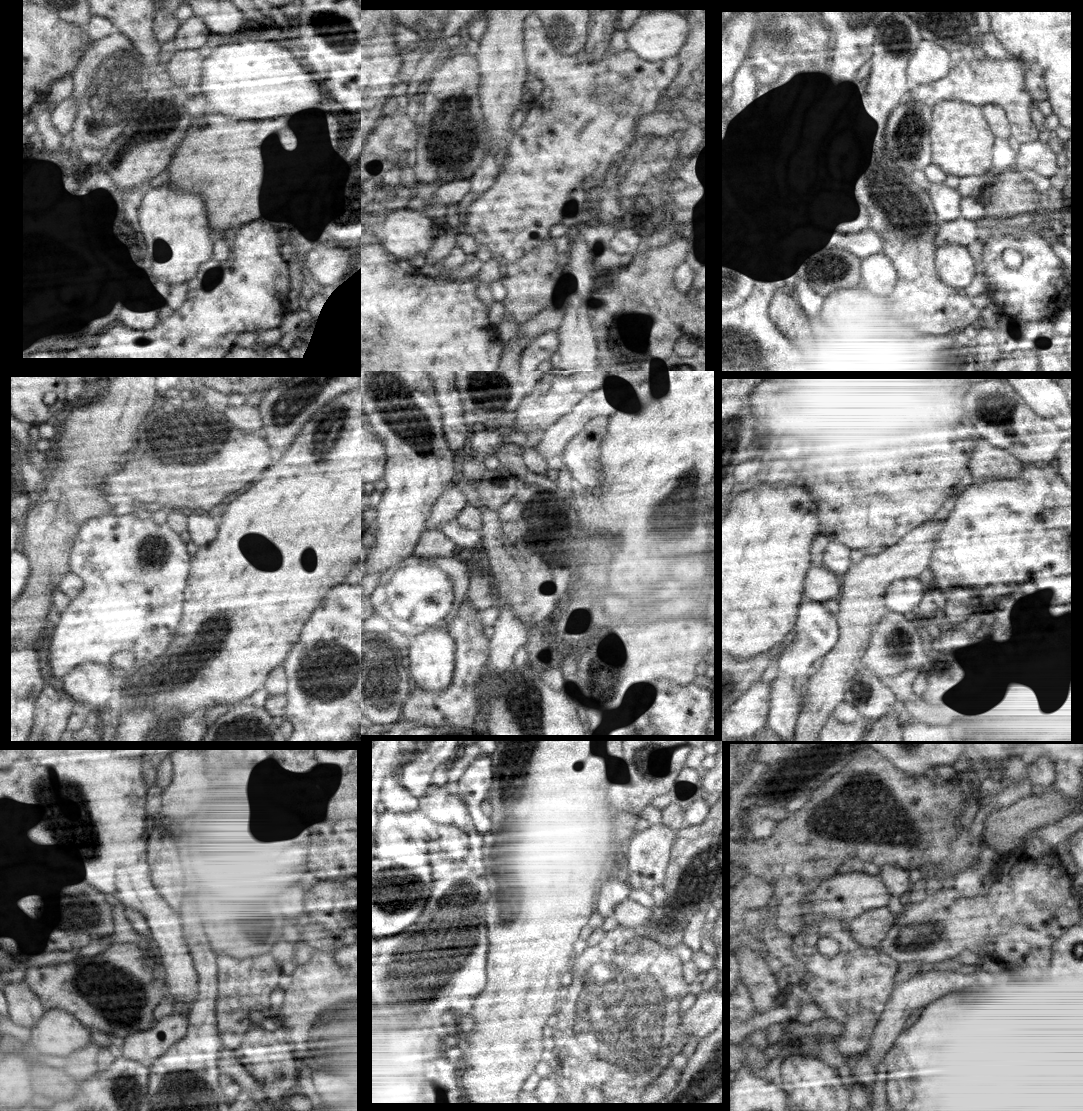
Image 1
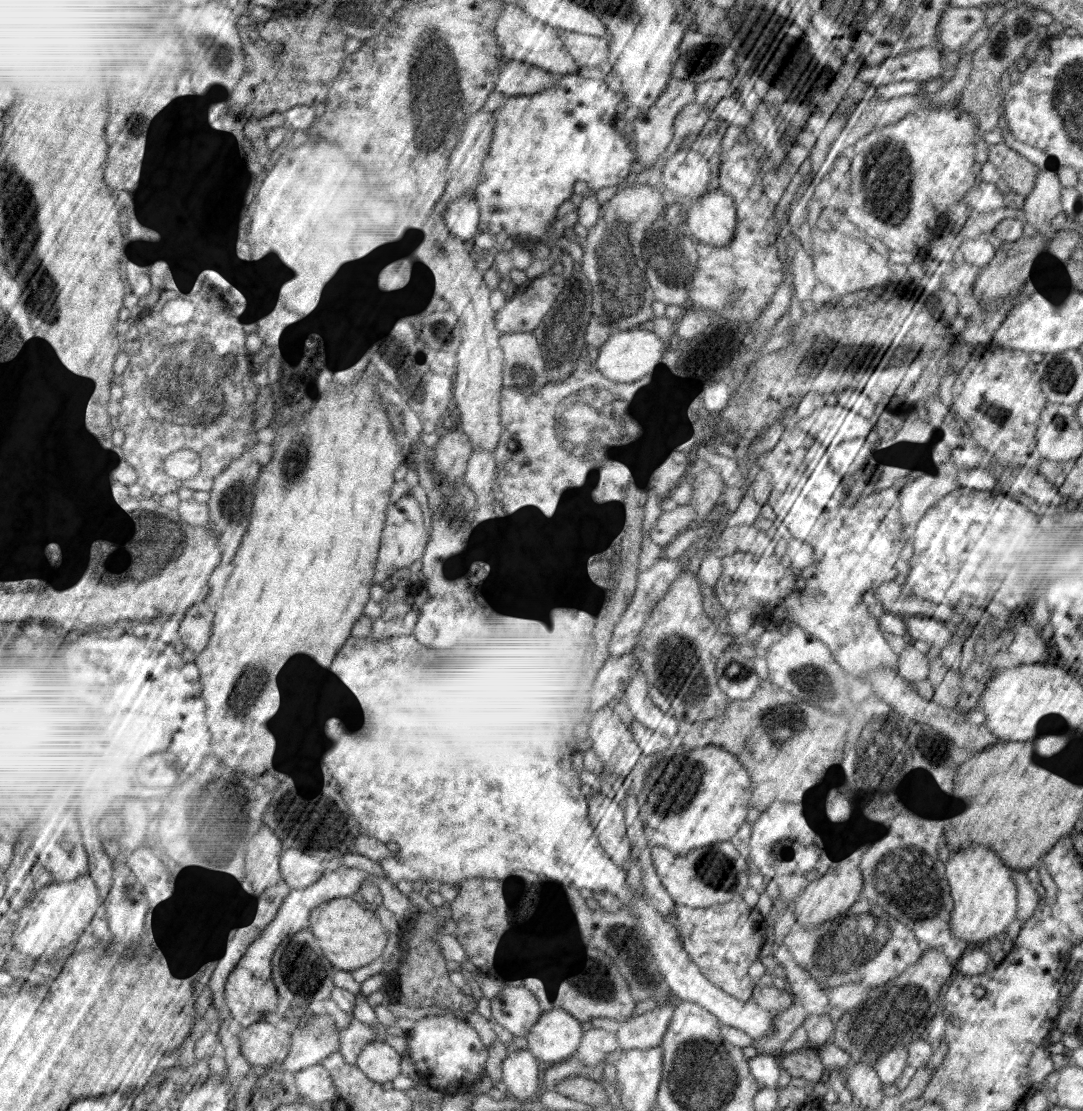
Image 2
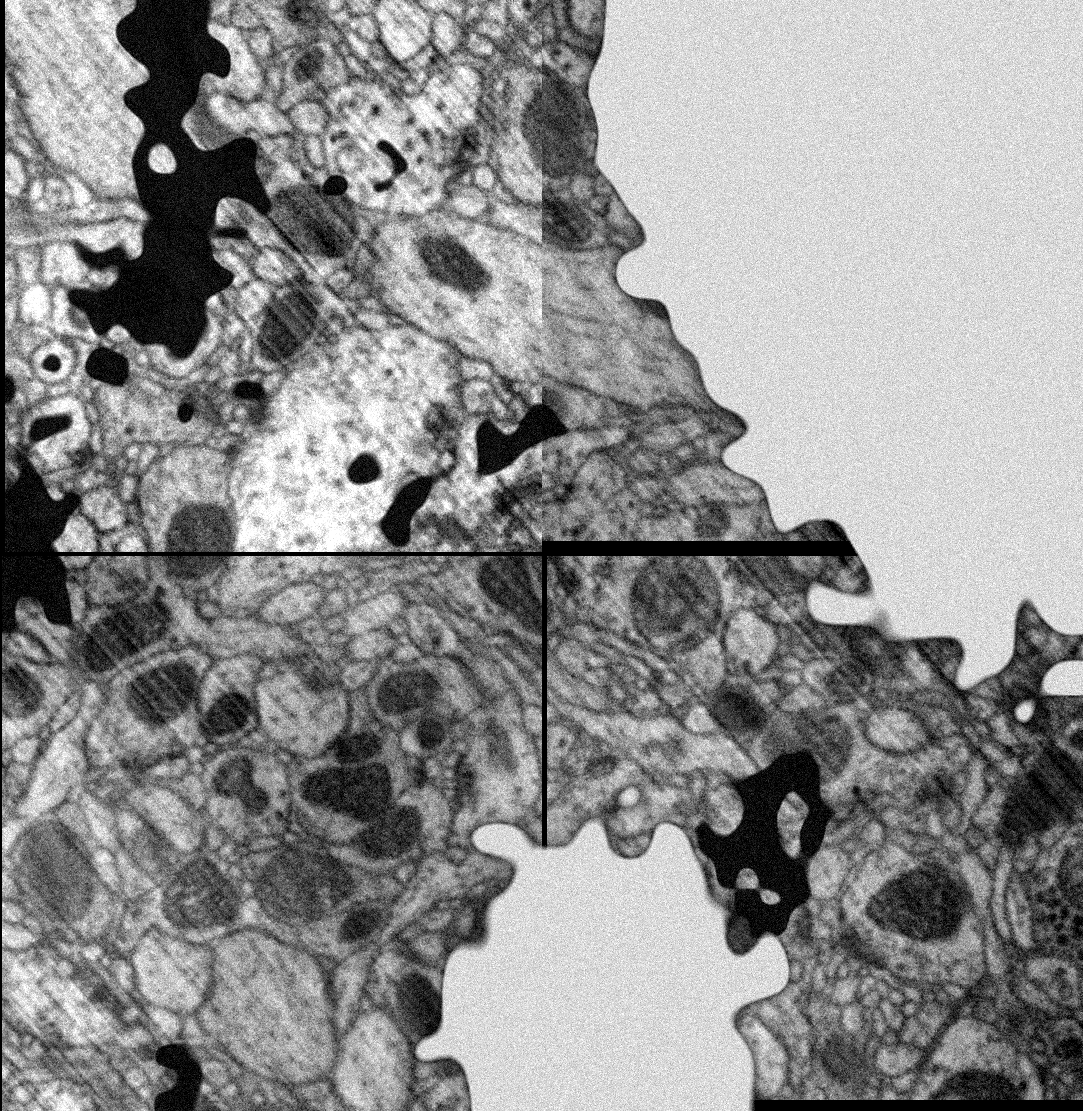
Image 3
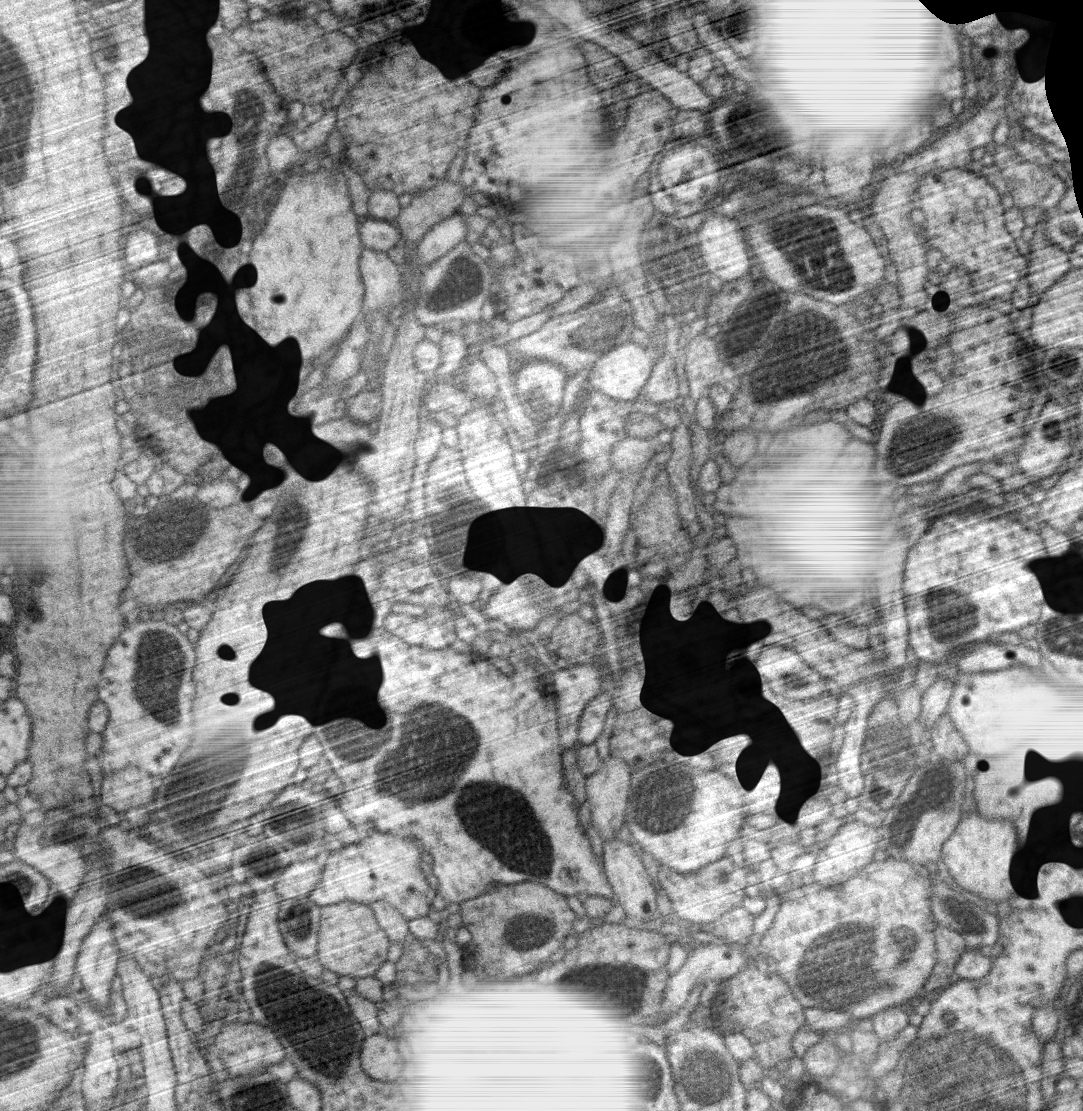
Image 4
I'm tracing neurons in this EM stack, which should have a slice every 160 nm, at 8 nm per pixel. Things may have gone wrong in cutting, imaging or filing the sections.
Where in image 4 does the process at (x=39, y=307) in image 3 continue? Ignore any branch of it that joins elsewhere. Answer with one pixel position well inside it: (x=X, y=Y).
(x=304, y=1096)

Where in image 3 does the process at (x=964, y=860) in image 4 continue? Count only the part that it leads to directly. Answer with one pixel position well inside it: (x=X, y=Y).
(x=169, y=972)

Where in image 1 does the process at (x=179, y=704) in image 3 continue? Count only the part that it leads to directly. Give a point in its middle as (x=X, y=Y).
(x=244, y=986)

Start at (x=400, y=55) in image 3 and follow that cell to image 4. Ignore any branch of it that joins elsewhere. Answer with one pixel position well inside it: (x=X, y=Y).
(x=10, y=729)

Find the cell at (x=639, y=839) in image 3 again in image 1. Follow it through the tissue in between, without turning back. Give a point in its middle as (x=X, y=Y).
(x=870, y=928)

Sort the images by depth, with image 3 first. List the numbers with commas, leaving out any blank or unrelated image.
3, 2, 1, 4

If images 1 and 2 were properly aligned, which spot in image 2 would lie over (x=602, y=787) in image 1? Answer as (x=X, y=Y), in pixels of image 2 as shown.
(x=101, y=164)

